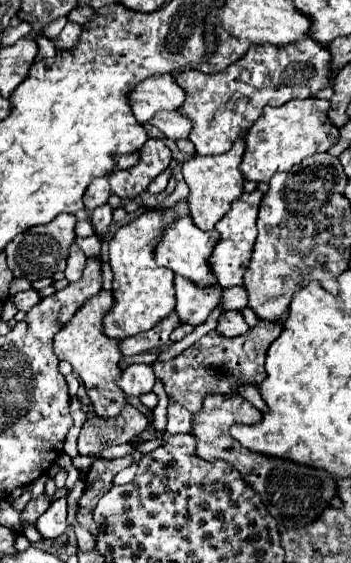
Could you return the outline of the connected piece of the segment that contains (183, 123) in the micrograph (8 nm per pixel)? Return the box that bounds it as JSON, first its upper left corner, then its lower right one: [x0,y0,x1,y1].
[152,109,192,141]

